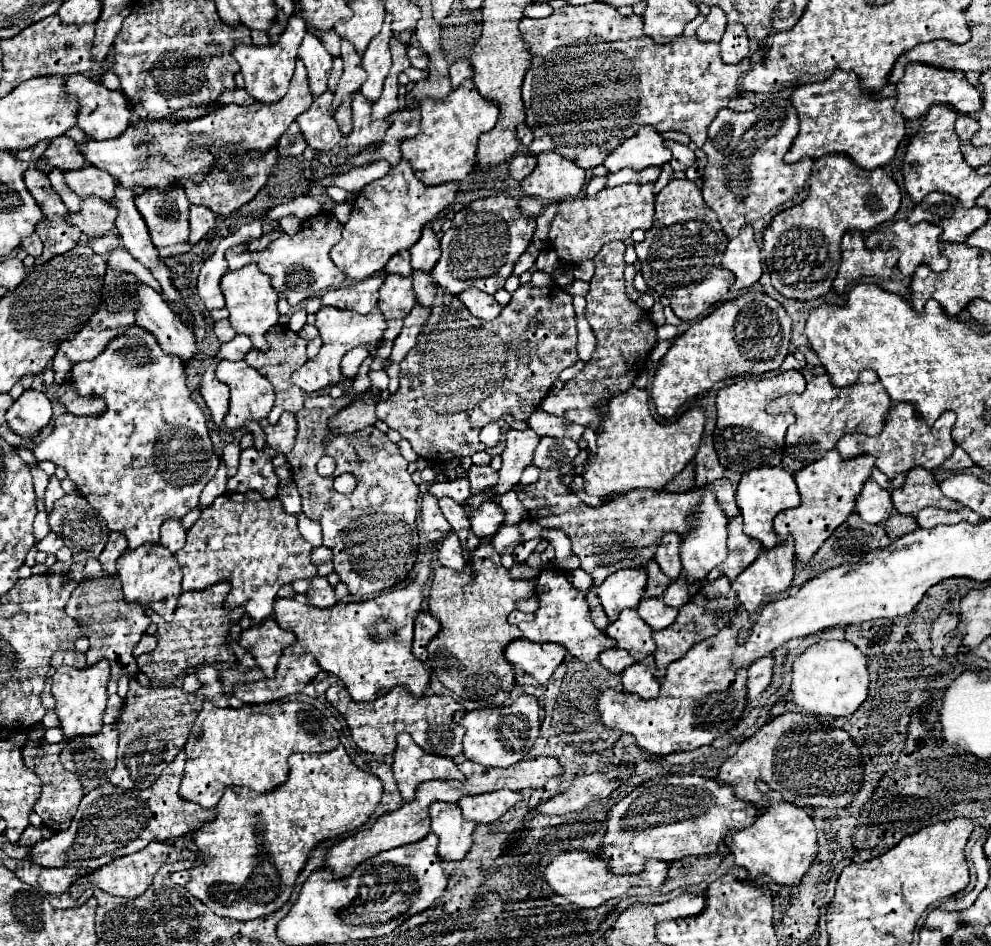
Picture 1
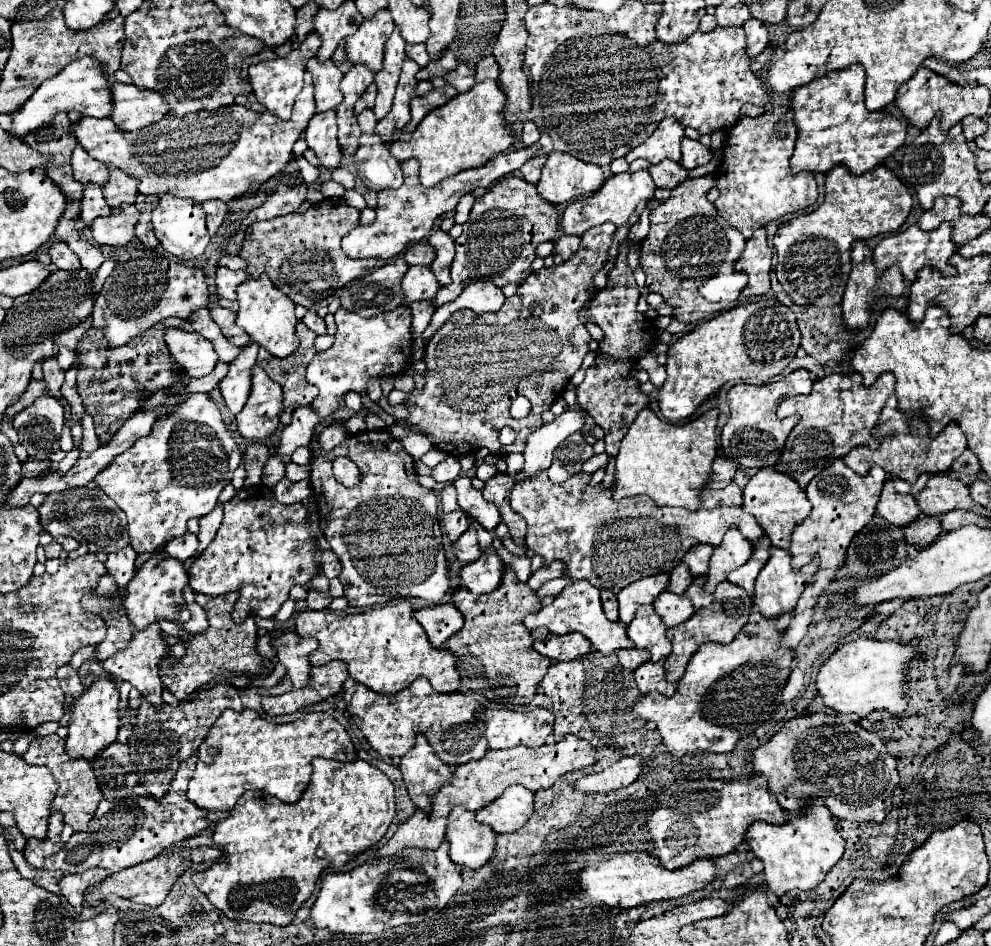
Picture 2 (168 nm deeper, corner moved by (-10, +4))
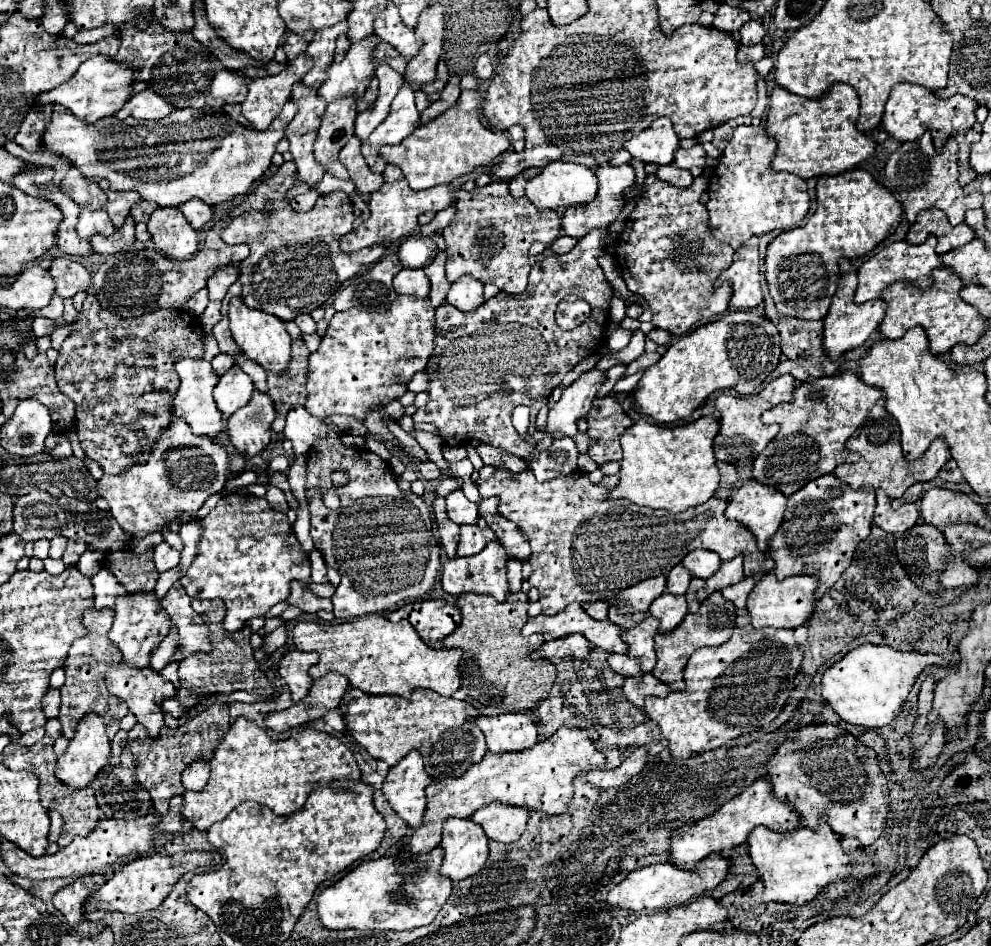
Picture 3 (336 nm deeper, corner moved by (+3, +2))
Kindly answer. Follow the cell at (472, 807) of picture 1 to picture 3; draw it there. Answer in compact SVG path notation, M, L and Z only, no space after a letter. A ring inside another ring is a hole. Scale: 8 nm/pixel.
M489 803L489 807L481 807L471 815L471 821L479 823L489 839L501 843L517 841L525 831L527 819L529 809L509 807L505 803Z

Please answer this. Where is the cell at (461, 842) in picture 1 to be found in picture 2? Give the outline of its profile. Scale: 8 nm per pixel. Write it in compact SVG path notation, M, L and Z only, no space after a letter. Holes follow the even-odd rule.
M454 807L448 817L446 839L450 843L450 859L466 869L480 869L490 861L496 847L496 833L490 825L478 823L474 813Z

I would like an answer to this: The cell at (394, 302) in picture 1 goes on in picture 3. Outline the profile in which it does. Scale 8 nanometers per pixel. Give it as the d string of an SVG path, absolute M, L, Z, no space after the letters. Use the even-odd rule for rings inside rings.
M401 269L393 279L393 287L397 295L413 295L413 297L429 295L429 279L423 273L423 269Z

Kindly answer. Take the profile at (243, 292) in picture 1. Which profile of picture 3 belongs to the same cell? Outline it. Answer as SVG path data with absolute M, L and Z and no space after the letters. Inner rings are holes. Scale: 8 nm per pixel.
M233 297L229 303L229 329L233 333L233 339L249 359L257 361L269 371L283 373L283 369L289 363L291 337L281 319L273 319L273 315L265 315L263 311L253 311L251 307L245 307L245 303L241 303L239 297Z

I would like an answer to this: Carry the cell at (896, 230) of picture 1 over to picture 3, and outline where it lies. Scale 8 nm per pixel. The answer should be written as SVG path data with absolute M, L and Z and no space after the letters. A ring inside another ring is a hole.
M929 235L929 239L921 245L911 245L907 241L893 241L887 243L883 247L879 247L871 259L867 259L861 267L859 267L859 287L855 293L855 303L865 303L869 299L877 299L881 297L881 293L885 291L885 287L889 287L895 281L909 281L915 283L917 287L925 289L933 285L933 277L931 271L935 267L941 267L941 257L935 251L937 245L937 237Z

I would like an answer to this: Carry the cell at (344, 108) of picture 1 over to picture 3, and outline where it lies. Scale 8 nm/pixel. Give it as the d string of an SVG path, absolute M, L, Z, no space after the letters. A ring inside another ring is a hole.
M377 79L371 81L371 85L365 89L365 95L357 101L357 111L365 111L377 97Z

